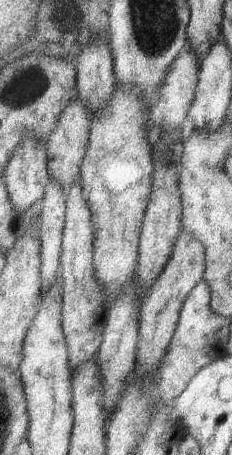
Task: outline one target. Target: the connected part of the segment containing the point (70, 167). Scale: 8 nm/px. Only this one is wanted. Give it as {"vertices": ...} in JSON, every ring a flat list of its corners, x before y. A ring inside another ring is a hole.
{"vertices":[[75,98,62,111,55,132,45,144,48,150,48,167,51,179,60,183,66,192,66,196,69,188,80,180,81,167,89,150,92,121,92,114,87,110,86,104,81,99]]}

